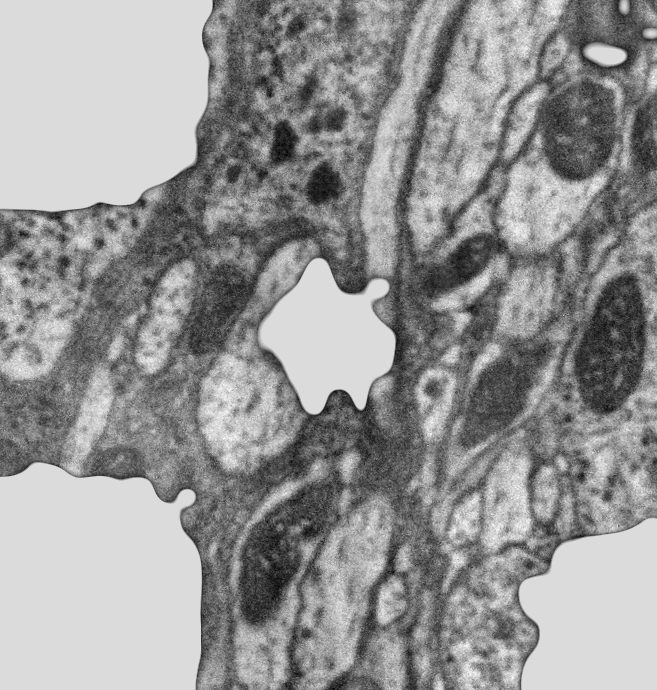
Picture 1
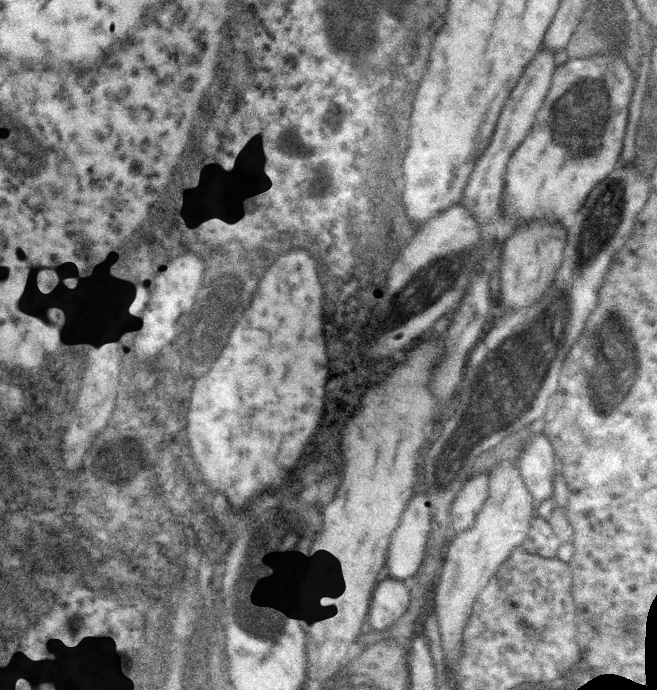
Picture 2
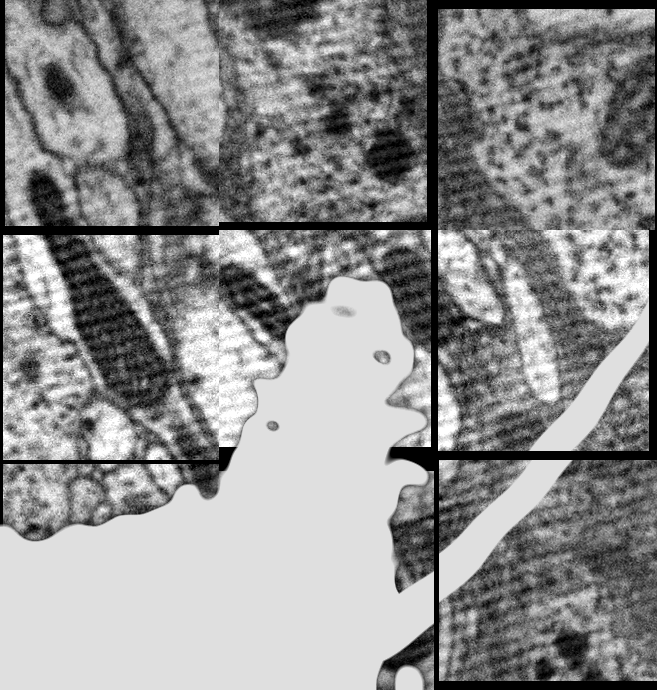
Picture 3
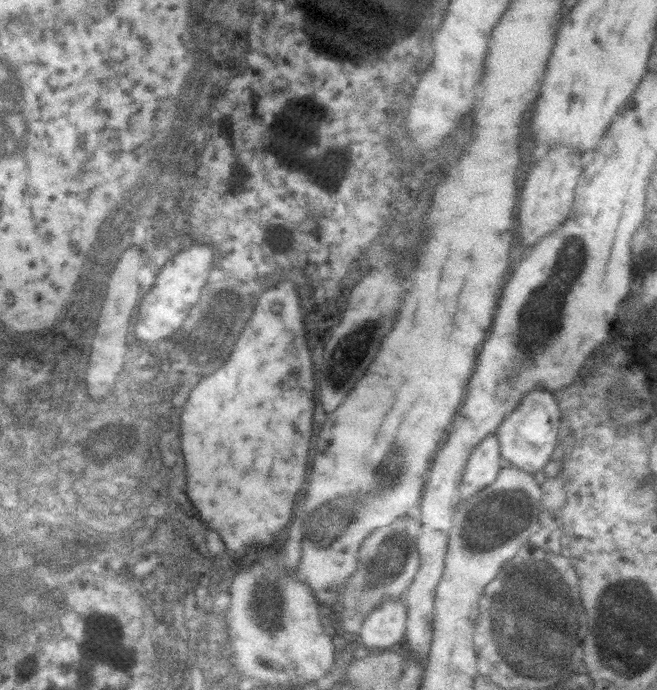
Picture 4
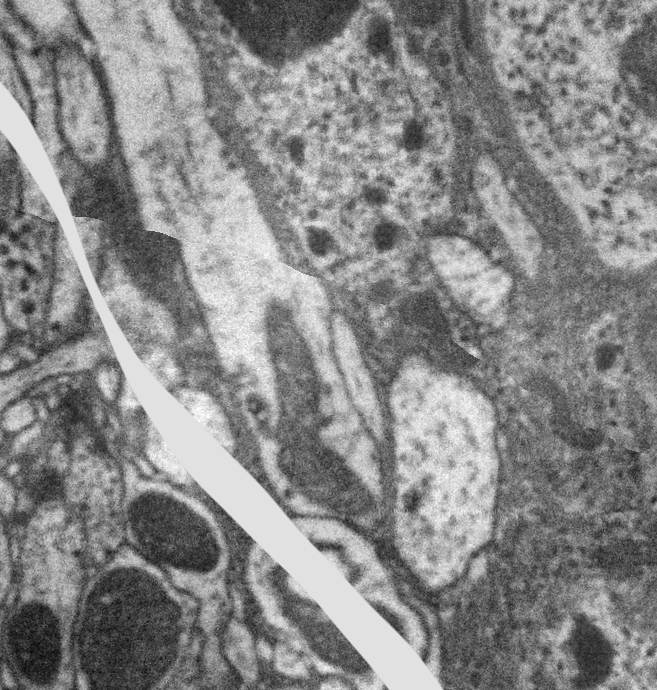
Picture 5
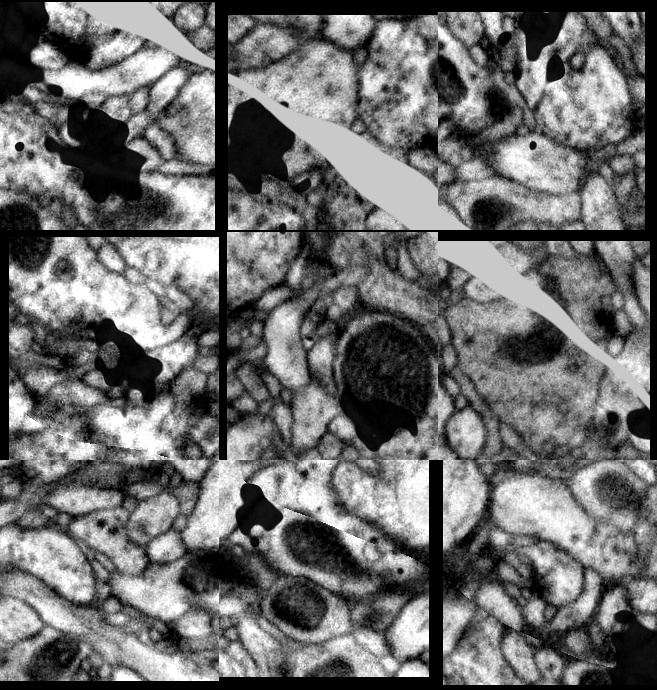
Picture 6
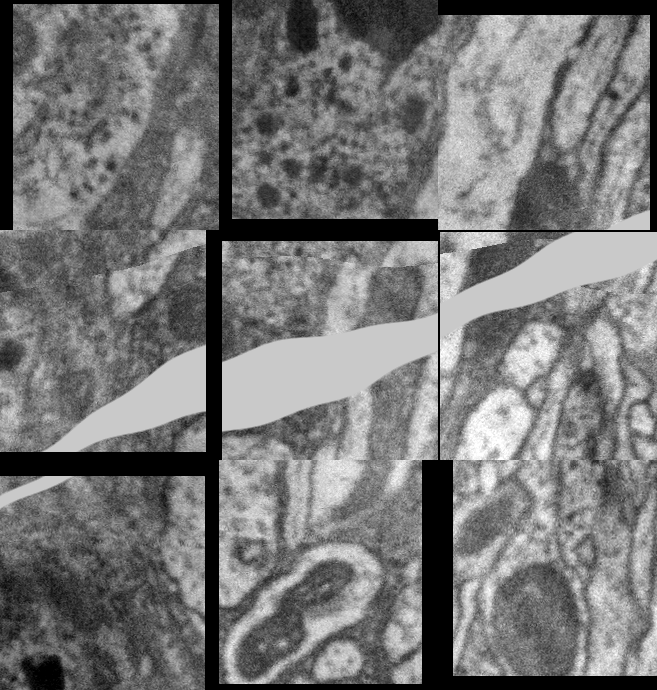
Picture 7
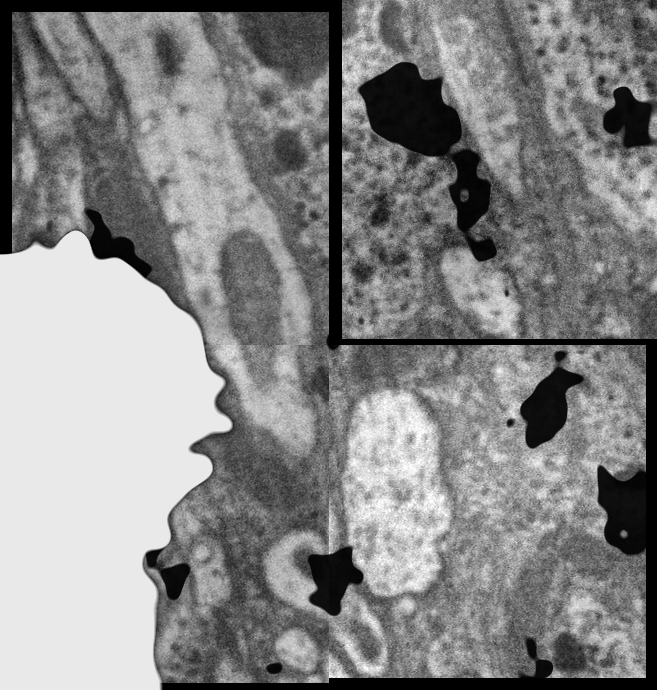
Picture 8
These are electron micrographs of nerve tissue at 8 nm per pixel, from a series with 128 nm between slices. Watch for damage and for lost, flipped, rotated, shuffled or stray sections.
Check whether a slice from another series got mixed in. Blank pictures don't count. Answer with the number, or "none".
6

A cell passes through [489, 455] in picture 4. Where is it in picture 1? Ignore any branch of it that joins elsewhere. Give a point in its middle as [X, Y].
[464, 525]

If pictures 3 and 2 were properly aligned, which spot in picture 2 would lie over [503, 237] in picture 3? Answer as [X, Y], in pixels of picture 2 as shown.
[131, 260]

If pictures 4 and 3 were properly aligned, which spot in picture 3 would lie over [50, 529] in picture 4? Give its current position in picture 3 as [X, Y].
[620, 533]

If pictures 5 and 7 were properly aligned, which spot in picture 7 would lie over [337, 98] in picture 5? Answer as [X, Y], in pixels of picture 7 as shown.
[341, 95]

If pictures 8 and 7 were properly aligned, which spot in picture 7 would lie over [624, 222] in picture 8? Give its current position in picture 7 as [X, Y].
[67, 209]

